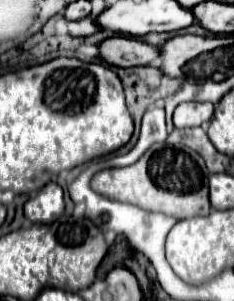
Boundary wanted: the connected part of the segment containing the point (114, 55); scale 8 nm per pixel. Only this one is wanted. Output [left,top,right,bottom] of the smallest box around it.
[99,36,159,66]

